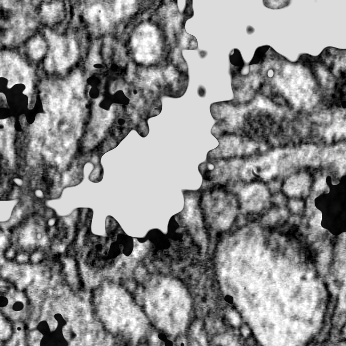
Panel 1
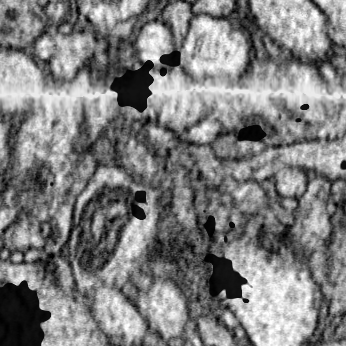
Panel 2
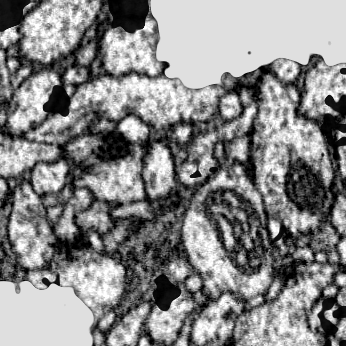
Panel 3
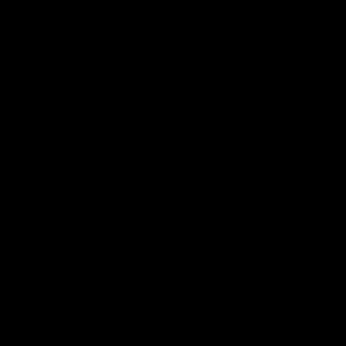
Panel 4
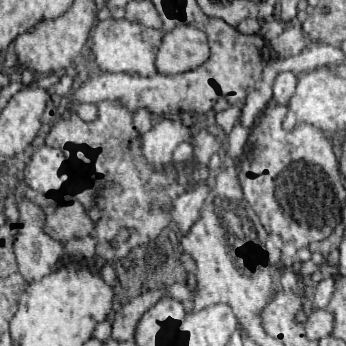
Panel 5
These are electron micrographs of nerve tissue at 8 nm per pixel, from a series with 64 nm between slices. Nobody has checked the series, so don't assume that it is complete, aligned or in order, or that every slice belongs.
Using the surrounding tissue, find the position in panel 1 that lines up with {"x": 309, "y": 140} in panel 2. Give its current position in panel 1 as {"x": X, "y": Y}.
{"x": 315, "y": 140}

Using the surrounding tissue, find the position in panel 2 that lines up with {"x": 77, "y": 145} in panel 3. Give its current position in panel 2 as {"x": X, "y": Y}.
{"x": 262, "y": 145}

